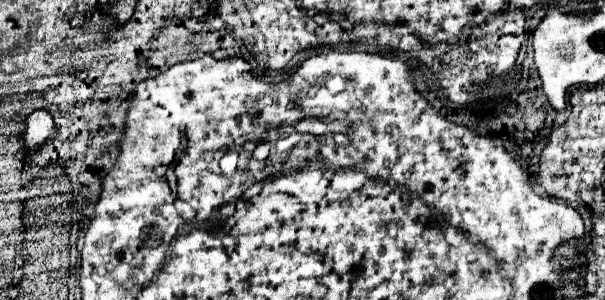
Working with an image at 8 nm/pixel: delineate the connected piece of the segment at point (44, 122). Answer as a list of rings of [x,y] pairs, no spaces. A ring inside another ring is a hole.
[[[45,110],[33,112],[27,118],[27,128],[25,128],[25,134],[23,134],[23,140],[29,148],[29,154],[33,154],[41,146],[41,142],[49,140],[55,132],[57,132],[57,128],[55,128],[49,112],[45,112]]]

